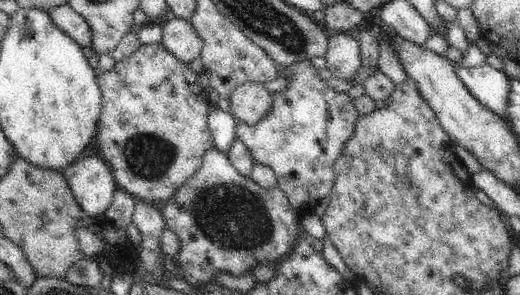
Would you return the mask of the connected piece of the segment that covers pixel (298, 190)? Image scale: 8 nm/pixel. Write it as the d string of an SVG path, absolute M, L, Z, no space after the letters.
M302 59L290 66L280 67L280 74L284 72L290 88L272 95L273 105L258 124L248 126L246 123L237 122L237 137L248 147L256 163L265 164L275 172L277 186L286 193L290 204L303 213L314 209L319 200L332 192L335 162L342 156L346 143L352 138L355 121L360 114L353 98L348 93L335 92L328 86L326 81L318 76L318 71L310 63L310 59Z

